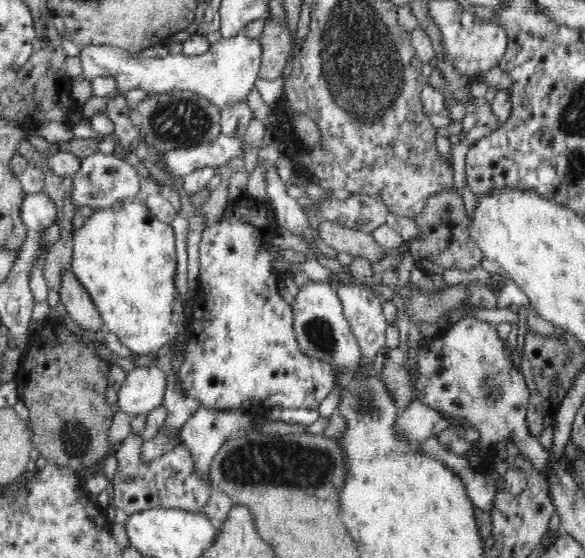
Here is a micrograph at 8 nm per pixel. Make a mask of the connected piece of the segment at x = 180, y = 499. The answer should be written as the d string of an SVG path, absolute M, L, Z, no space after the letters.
M131 432L123 443L114 448L115 457L118 459L118 468L114 479L111 481L110 501L114 503L117 510L125 511L129 516L138 511L151 508L182 509L191 513L203 513L203 507L207 505L207 501L211 497L211 487L213 485L210 478L201 478L197 474L195 460L193 460L190 449L185 447L183 443L177 444L170 452L160 455L157 459L153 459L147 464L140 460L143 442L144 439L140 434Z

